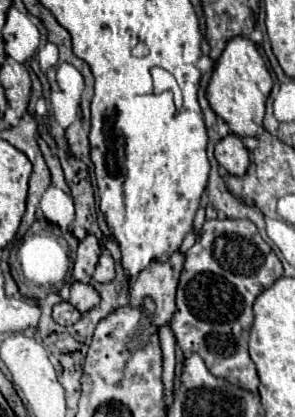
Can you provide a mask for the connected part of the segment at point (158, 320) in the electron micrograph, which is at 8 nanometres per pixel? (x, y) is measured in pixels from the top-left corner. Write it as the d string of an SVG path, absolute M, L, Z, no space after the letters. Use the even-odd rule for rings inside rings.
M178 249L170 255L168 261L152 261L140 275L136 277L132 291L130 291L130 305L140 305L144 297L152 297L156 303L154 325L162 327L164 323L172 321L176 303L176 285L184 265L184 253Z

